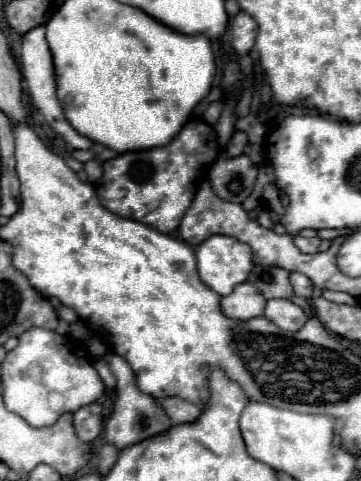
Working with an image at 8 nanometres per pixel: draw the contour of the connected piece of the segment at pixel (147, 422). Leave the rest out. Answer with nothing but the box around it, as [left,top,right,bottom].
[103,351,173,449]

